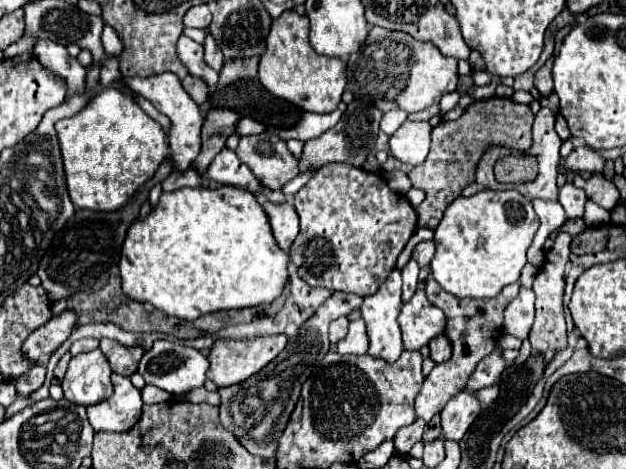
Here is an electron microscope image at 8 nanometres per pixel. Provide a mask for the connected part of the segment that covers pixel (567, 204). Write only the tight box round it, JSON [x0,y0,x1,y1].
[559,182,587,220]

